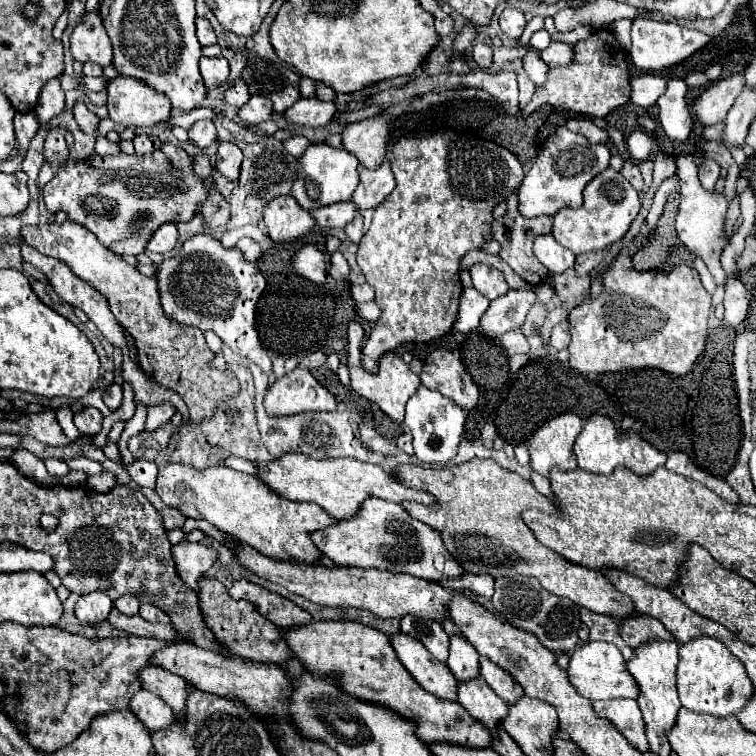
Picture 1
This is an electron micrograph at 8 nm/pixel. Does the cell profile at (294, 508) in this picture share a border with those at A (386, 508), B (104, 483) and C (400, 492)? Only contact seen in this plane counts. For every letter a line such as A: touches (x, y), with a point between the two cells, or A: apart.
A: touches (315, 542)
B: apart
C: touches (297, 500)

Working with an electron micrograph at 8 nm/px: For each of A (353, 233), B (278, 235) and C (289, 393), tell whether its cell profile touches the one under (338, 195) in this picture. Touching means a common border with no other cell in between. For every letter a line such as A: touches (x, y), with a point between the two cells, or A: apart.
A: apart
B: touches (299, 204)
C: apart

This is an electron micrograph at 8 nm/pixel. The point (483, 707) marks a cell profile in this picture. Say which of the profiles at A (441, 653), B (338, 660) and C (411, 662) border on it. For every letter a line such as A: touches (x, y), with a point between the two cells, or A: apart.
A: apart
B: touches (475, 718)
C: touches (457, 691)

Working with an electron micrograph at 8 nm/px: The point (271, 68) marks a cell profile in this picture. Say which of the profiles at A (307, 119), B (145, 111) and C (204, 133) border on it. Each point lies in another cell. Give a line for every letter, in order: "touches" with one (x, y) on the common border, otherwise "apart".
A: touches (293, 104)
B: apart
C: apart

